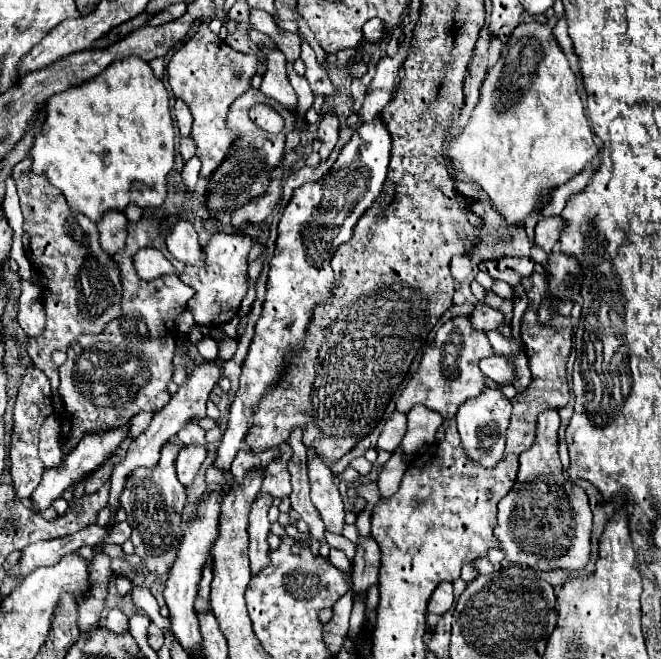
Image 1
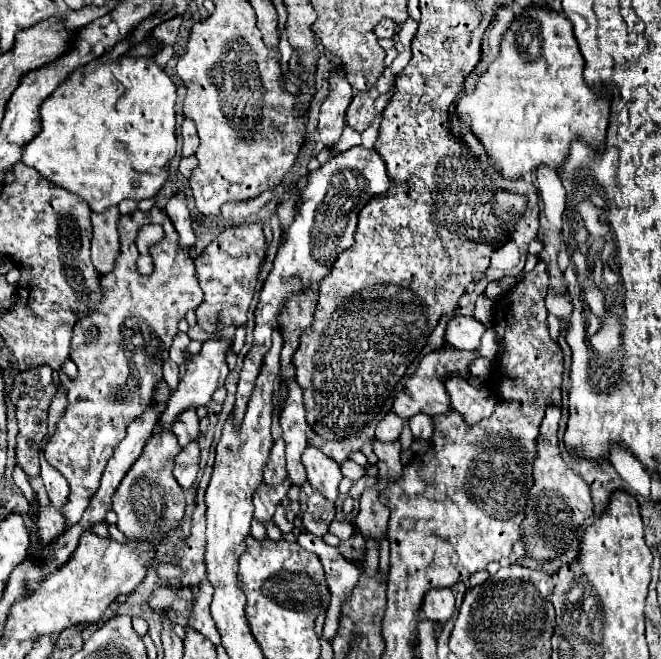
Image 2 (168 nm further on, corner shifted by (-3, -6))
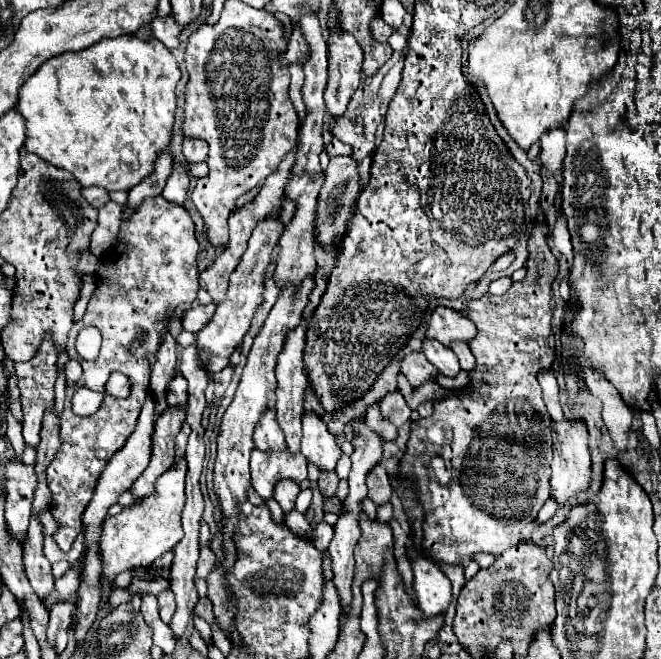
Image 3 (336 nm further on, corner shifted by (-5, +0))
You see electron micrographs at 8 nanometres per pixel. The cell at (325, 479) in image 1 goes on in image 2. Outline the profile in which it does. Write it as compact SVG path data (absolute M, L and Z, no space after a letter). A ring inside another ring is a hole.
M308 446L304 450L302 464L306 466L308 482L312 484L312 488L318 490L326 500L334 502L338 498L338 484L342 480L340 466L314 446Z

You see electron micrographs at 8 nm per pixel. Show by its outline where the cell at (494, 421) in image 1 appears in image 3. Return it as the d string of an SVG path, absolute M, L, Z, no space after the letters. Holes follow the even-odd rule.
M430 338L422 340L422 354L444 374L444 376L456 376L460 372L460 364L456 354L448 348L442 346L440 342L434 342Z

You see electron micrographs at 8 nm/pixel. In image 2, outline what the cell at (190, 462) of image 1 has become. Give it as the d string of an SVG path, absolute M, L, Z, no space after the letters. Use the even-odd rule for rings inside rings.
M194 442L194 444L188 444L186 448L182 448L182 452L176 456L174 476L184 490L190 490L198 476L198 470L200 470L200 448Z

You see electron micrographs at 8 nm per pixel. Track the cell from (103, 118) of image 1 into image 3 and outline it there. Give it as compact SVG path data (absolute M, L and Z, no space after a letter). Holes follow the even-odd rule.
M102 38L90 48L54 56L44 62L20 90L16 110L26 120L24 146L42 160L72 172L82 186L130 190L152 174L154 160L170 146L176 110L174 88L178 80L180 70L176 58L156 38Z

